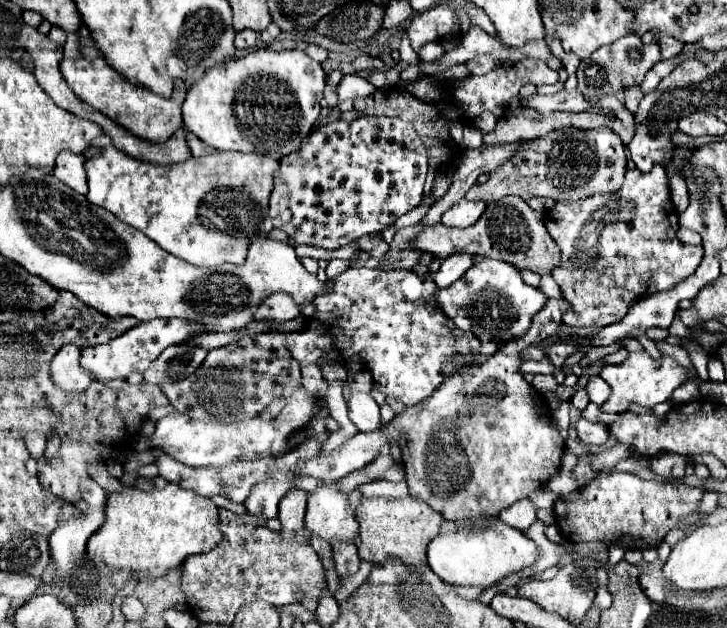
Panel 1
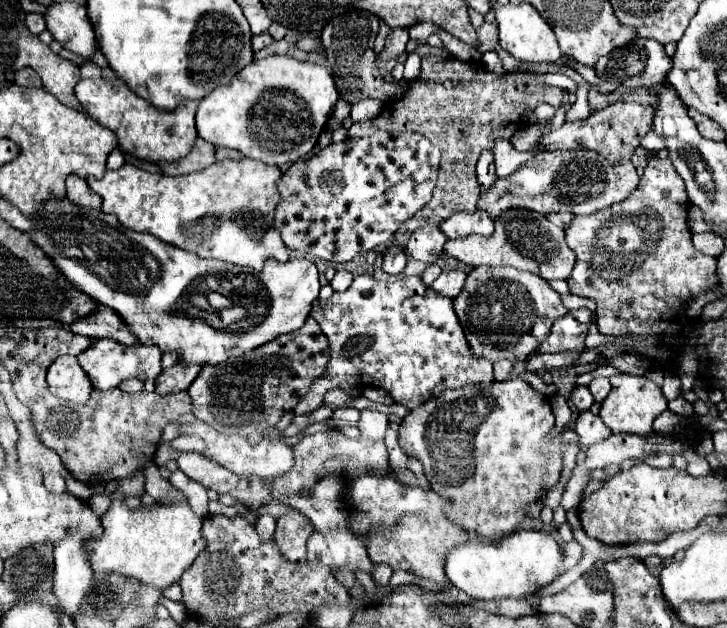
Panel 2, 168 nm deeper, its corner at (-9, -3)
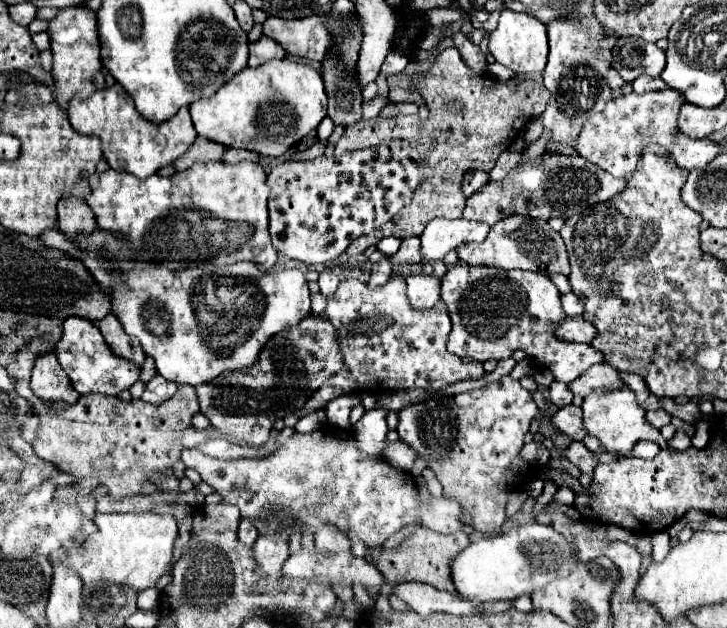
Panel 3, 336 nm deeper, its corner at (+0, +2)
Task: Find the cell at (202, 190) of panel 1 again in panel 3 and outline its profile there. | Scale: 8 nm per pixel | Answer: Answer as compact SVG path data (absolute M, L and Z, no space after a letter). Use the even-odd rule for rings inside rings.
M195 163L187 171L175 173L171 177L151 175L147 179L139 179L125 171L107 169L105 173L95 173L88 177L91 188L85 201L95 213L97 225L105 231L113 231L115 235L133 243L137 251L143 253L147 261L181 261L181 263L237 263L237 261L253 261L263 265L263 269L271 269L277 261L277 251L271 245L269 225L267 225L267 197L269 187L265 183L267 173L259 163ZM243 239L243 245L235 249L237 241Z

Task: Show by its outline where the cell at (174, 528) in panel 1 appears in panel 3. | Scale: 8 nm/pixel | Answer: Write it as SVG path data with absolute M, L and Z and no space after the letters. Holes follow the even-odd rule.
M97 513L97 533L67 557L67 565L79 573L85 585L95 581L111 581L145 591L155 587L157 579L169 573L173 561L173 545L177 539L177 521L169 513Z

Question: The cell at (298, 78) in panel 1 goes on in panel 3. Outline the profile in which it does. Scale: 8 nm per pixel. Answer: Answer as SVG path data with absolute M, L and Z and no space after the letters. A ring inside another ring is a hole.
M289 59L269 61L259 67L245 67L233 75L209 99L197 99L189 105L195 131L201 137L227 147L239 147L257 155L281 157L309 131L317 129L327 115L327 95L323 77L309 65Z

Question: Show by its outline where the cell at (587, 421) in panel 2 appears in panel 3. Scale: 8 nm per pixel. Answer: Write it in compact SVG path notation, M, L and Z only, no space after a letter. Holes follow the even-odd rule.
M567 405L561 407L555 415L553 415L553 423L555 427L565 433L571 441L583 441L585 439L585 431L583 431L583 419L581 419L581 407L575 405Z

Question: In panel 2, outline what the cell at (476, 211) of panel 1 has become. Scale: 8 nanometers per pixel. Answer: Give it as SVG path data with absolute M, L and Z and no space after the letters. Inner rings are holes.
M456 212L454 216L450 216L448 220L444 220L440 224L440 230L444 232L444 236L448 240L454 238L464 238L470 234L478 234L478 236L492 236L494 232L494 220L488 218L486 212Z

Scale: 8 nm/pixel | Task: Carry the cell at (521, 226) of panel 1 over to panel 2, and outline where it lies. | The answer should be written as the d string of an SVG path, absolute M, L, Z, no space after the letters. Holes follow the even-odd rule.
M508 210L496 220L496 232L488 238L466 236L460 240L448 240L444 246L448 256L458 258L468 266L512 266L518 270L528 270L544 280L566 280L576 264L576 254L568 248L564 240L564 230L554 226L546 216L528 210Z

